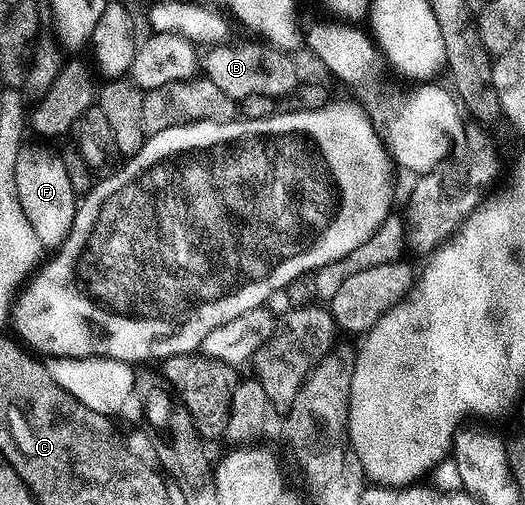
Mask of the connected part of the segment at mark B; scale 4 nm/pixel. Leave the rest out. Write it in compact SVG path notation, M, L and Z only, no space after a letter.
M224 41L214 44L210 48L211 51L207 56L202 56L201 67L205 70L206 78L213 81L215 85L223 93L229 93L229 97L236 101L249 97L250 95L273 95L276 97L284 97L294 92L295 88L299 86L301 82L301 76L299 71L295 68L295 63L291 60L292 56L286 51L281 51L277 47L272 47L270 43L266 41L255 41L259 43L231 43L232 41Z

